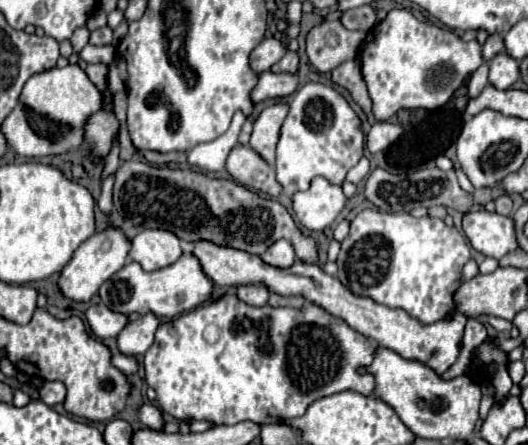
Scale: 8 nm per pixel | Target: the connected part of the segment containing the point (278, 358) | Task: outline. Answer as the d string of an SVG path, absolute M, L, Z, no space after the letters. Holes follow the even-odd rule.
M223 294L221 298L213 300L213 302L205 302L199 308L193 308L177 318L171 318L167 322L163 322L155 334L155 342L151 344L151 348L145 352L145 380L151 388L155 388L157 392L157 404L163 412L169 412L171 416L175 416L177 420L183 418L193 418L193 420L209 420L213 424L237 424L243 420L251 420L257 424L277 424L277 422L291 422L293 418L299 418L305 414L307 406L313 400L343 392L343 390L355 390L363 396L371 396L375 394L375 376L371 372L361 372L361 368L369 366L373 362L373 354L375 350L379 350L379 344L369 340L367 336L359 334L357 330L351 330L351 326L347 326L347 322L343 322L341 318L335 318L333 314L327 314L327 310L323 310L321 306L313 304L313 302L305 302L301 308L273 308L271 304L265 306L249 306L243 300L239 300L233 294ZM209 326L217 328L217 338L215 340L207 340L205 332Z

